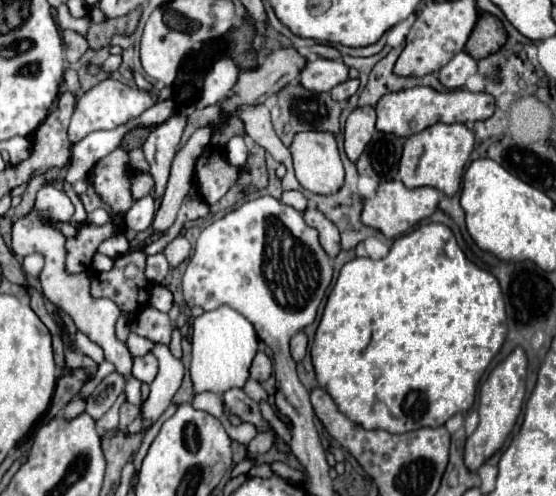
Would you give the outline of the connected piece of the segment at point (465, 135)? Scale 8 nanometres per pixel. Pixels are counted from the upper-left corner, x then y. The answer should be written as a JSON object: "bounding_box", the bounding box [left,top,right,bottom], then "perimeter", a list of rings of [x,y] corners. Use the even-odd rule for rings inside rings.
{"bounding_box":[399,123,475,195],"perimeter":[[[437,123],[417,135],[411,135],[403,147],[401,155],[401,165],[399,165],[399,175],[405,183],[405,187],[435,187],[443,191],[445,195],[455,195],[461,183],[461,173],[465,163],[471,157],[475,145],[475,135],[469,131],[463,123]]]}

